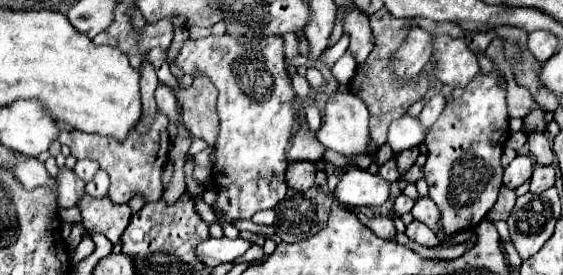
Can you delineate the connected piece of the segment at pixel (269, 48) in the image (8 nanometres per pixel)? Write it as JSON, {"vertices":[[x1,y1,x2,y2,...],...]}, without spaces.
{"vertices":[[211,35,197,41,187,39,175,61,185,75,191,75,191,77,195,73,209,75,219,91,217,113,219,113,221,125,219,125,219,137,215,143,215,165,213,165,213,189,217,191,217,199,211,207,215,211,221,211,225,221,231,225,239,219,251,219,253,213,257,211,273,209,285,197,285,191,287,191,285,149,291,139,293,123,297,115,293,107,295,91,293,91,289,73,285,69,283,39,279,35,255,39,255,41,237,41,237,37,229,37,229,35,221,35,221,37]]}

